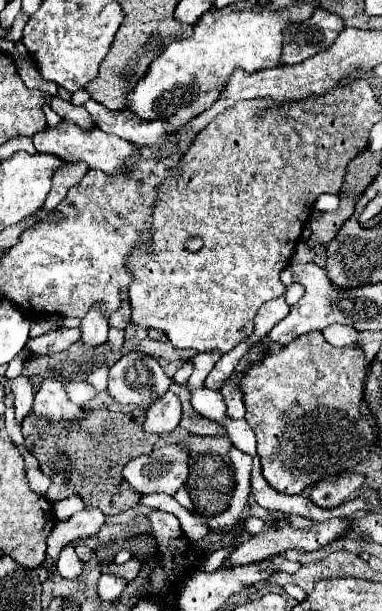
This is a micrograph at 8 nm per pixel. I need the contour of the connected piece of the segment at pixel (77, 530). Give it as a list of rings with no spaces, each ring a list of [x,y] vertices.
[[[93,508],[93,510],[81,510],[77,514],[73,514],[69,520],[59,522],[53,532],[49,534],[47,540],[47,556],[56,562],[59,558],[59,552],[65,544],[77,540],[77,538],[87,538],[97,534],[97,530],[103,526],[105,516],[101,510]]]

